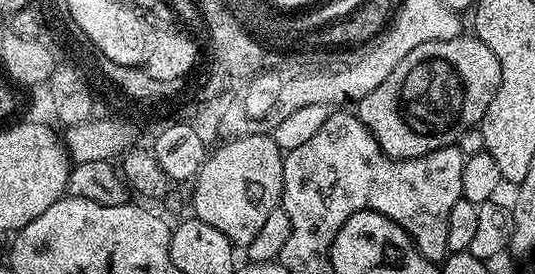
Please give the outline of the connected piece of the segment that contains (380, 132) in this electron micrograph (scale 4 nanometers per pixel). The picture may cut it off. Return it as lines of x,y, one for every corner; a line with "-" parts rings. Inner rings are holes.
465,33
459,39
427,41
427,45
411,49
411,53
407,53
407,57
399,61
395,69
391,69
387,81
375,85
371,93
356,100
355,114
363,121
363,125
367,125
385,155
390,155
393,159
414,159
435,149
454,146
457,140
463,137
463,133
478,126
500,84
499,57
495,57
495,53
491,53
491,49
487,49
481,39

